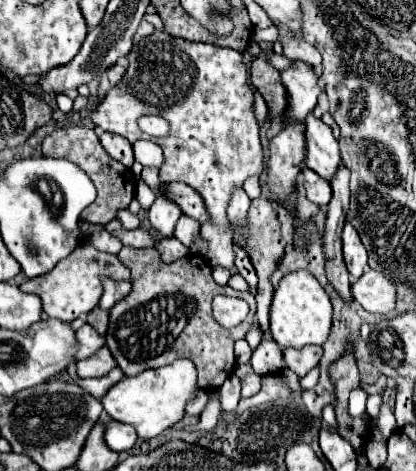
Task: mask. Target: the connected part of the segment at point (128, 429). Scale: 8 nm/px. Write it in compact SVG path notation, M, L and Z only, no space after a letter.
M110 420L104 424L104 442L108 444L110 450L116 450L116 452L130 450L136 440L138 436L132 426L116 422L116 420Z

